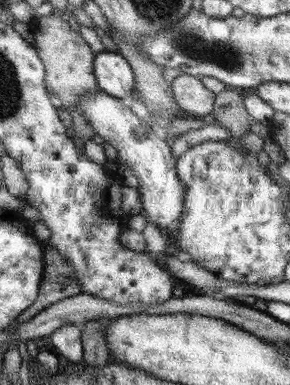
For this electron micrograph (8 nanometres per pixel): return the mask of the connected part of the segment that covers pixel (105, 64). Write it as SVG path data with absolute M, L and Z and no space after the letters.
M108 50L96 53L93 71L101 92L118 99L132 95L135 72L120 53L114 54Z

